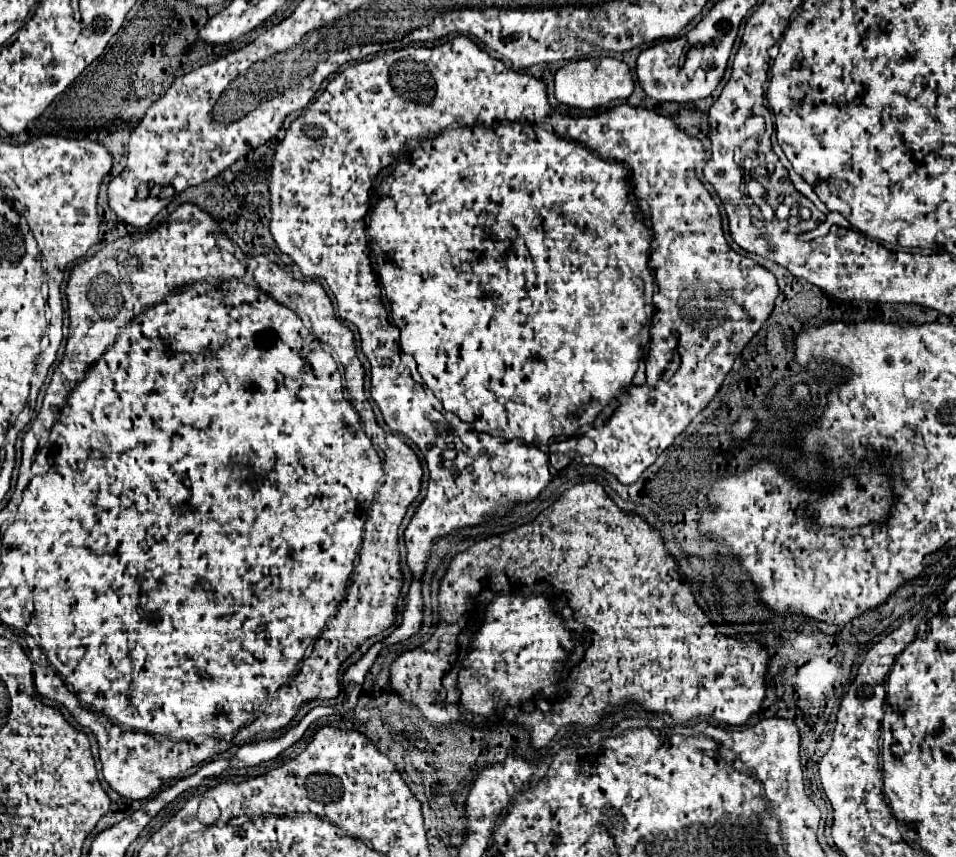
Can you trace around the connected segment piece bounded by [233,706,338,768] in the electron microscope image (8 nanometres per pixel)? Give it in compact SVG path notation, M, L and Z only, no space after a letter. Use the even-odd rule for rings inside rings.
M317 706L317 708L309 711L295 728L287 730L279 738L261 740L257 744L249 744L249 746L239 748L237 756L233 756L233 766L237 766L237 768L241 768L241 766L257 766L261 762L267 762L267 760L277 758L285 748L289 748L291 744L295 744L299 738L302 738L313 722L322 717L336 714L337 712L336 706Z

